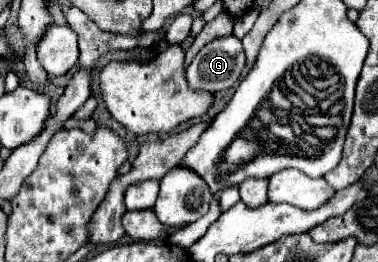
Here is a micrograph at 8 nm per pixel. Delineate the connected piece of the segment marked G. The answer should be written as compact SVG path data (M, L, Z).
M222 36L206 44L186 68L192 88L218 92L232 88L246 68L242 42L236 36Z

